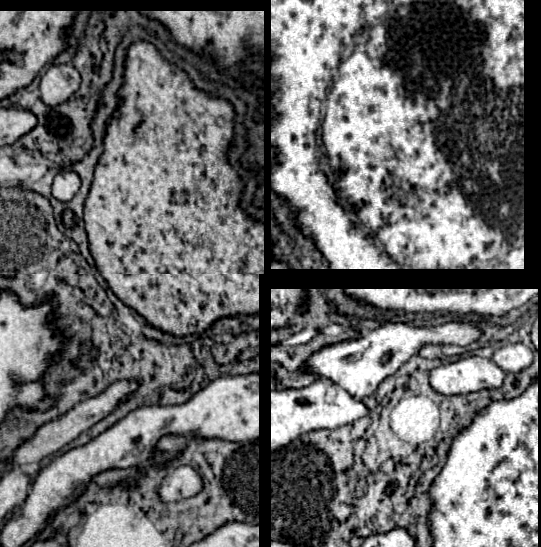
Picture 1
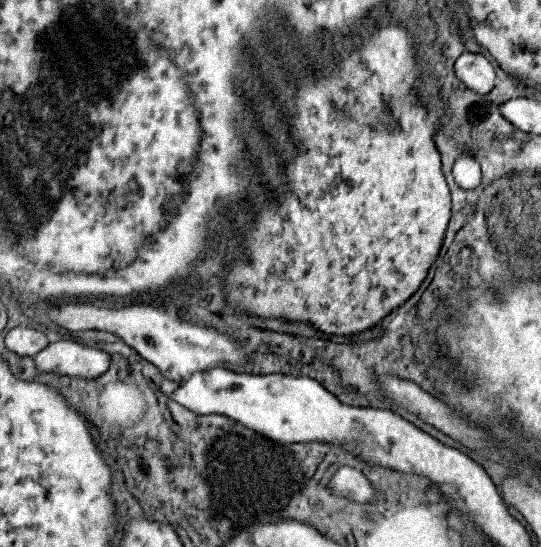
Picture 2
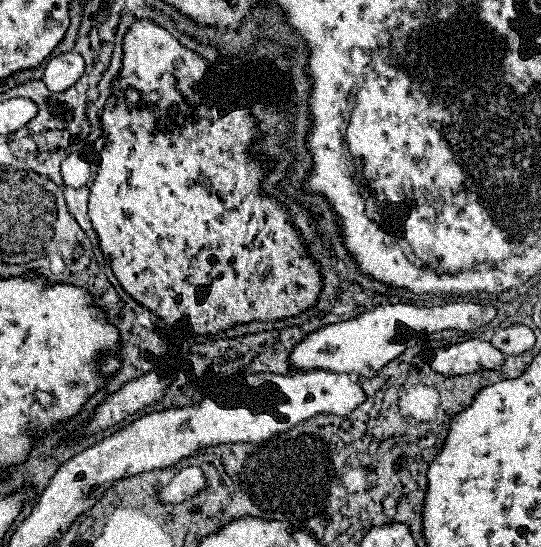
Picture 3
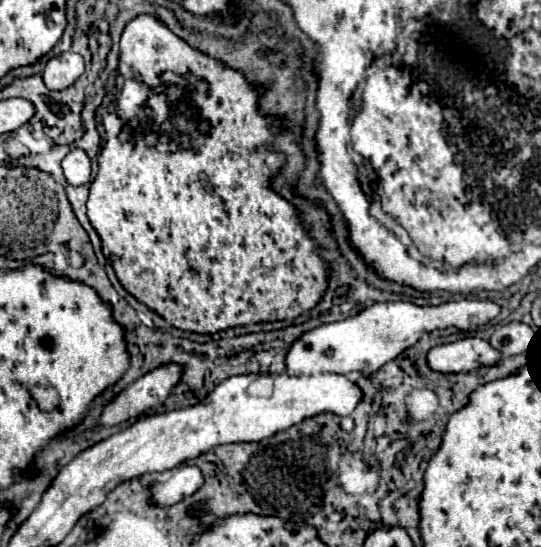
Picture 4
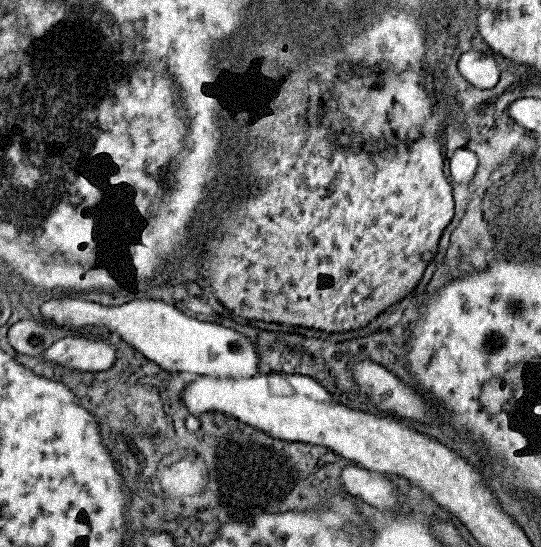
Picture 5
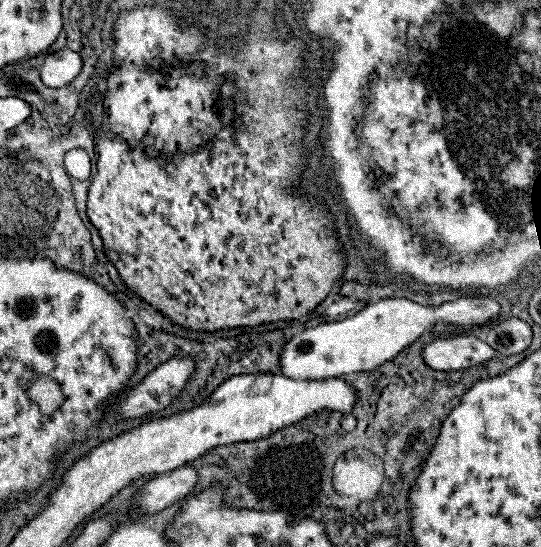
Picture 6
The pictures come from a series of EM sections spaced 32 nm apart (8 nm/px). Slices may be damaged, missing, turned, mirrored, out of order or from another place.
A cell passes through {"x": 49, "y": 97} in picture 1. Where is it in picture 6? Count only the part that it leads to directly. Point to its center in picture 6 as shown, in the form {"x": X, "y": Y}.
{"x": 62, "y": 67}

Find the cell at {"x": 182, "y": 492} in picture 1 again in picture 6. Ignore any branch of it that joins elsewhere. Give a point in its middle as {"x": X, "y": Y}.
{"x": 162, "y": 492}

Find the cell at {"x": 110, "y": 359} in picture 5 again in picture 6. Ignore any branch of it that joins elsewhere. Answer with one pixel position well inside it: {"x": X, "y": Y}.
{"x": 454, "y": 353}

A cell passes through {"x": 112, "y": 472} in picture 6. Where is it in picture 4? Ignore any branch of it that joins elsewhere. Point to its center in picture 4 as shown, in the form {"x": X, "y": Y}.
{"x": 160, "y": 442}

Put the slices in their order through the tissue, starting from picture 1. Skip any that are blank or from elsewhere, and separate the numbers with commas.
1, 2, 3, 4, 5, 6

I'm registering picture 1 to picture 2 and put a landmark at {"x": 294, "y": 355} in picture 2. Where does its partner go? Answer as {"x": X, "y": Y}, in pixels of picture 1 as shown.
{"x": 234, "y": 354}

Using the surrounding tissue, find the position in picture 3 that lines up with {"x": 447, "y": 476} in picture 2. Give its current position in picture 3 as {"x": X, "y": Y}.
{"x": 93, "y": 476}

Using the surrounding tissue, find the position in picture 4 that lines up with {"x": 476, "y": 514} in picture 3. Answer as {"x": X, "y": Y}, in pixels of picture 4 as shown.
{"x": 476, "y": 514}

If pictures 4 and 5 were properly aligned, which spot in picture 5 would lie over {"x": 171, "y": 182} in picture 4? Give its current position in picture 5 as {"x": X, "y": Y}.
{"x": 369, "y": 182}

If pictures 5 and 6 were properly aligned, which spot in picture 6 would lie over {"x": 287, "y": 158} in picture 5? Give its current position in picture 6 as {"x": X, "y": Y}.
{"x": 253, "y": 158}

